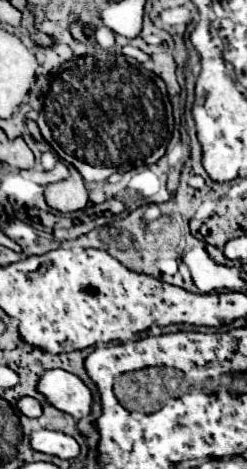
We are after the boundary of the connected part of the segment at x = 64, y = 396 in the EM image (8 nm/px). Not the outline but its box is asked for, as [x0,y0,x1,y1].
[37,368,93,420]

